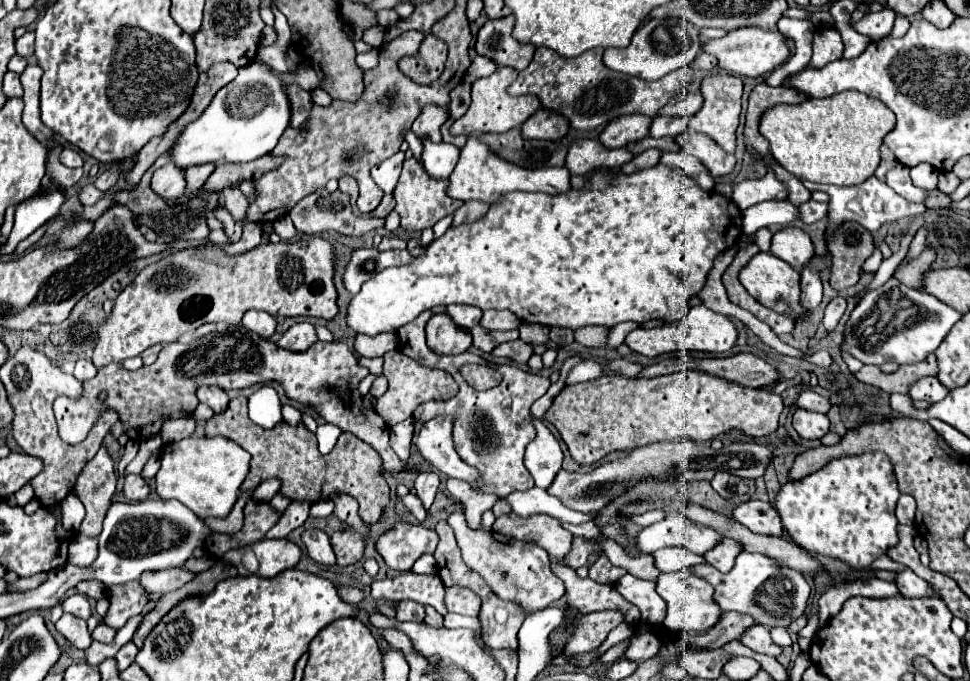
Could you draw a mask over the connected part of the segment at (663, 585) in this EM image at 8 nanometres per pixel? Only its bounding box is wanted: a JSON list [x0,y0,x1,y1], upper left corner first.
[657,568,721,640]

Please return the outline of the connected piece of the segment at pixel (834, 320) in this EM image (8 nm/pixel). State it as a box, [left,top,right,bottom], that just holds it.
[823,296,847,332]

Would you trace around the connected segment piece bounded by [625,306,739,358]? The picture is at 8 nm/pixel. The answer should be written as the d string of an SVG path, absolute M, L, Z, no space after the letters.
M693 306L683 322L671 324L671 326L657 326L651 330L639 330L637 328L631 334L627 334L625 344L633 352L639 352L639 354L649 356L649 358L655 358L655 356L667 354L667 352L677 352L677 350L697 350L697 352L721 354L721 352L727 352L735 346L737 336L739 336L739 332L727 316L717 314L705 306Z

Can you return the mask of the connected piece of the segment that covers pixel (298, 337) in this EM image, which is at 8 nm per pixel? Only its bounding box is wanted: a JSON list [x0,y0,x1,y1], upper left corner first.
[277,322,317,352]

